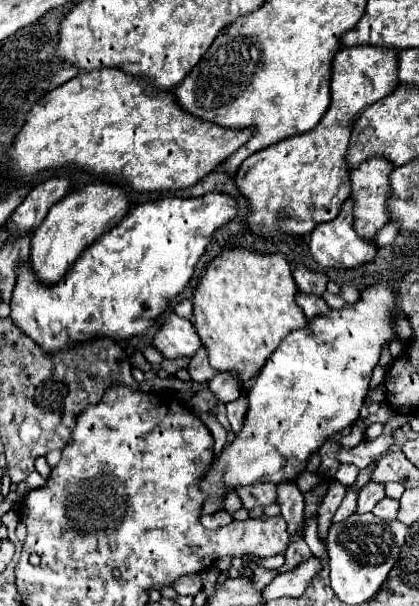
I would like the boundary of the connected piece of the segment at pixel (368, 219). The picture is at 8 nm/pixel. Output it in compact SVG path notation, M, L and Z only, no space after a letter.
M372 157L350 173L354 229L362 239L374 239L388 223L386 199L390 195L388 175L392 169L392 163L384 157Z

